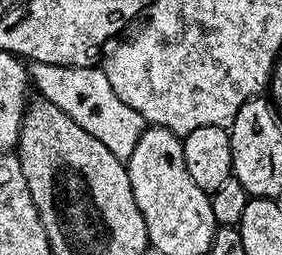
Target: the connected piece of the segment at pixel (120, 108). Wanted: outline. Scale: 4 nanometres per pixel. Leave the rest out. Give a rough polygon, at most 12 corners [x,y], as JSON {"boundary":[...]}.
{"boundary":[[31,62],[38,97],[127,159],[141,140],[106,69]]}

